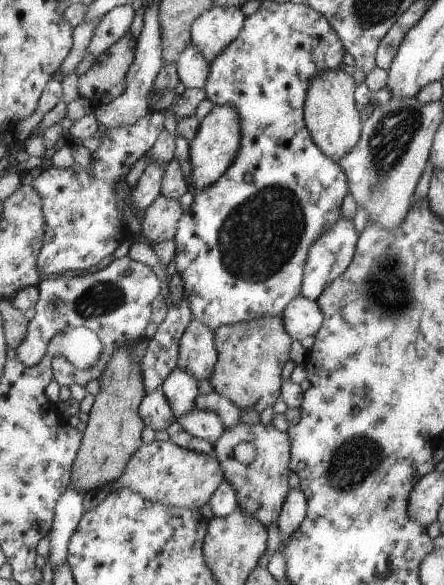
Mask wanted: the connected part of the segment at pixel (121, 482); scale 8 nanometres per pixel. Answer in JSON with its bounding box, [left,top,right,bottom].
[84,440,224,511]

